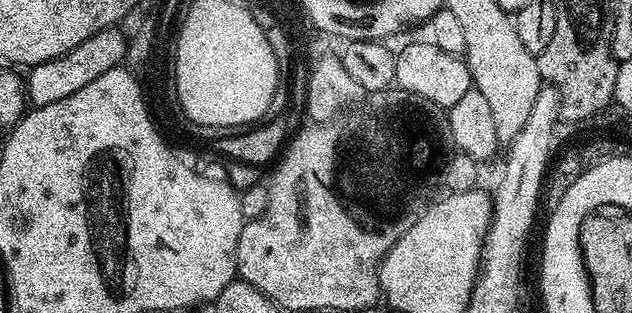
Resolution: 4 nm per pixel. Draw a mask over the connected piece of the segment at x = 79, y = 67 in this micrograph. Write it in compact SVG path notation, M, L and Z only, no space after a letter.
M119 27L103 28L98 34L86 38L74 50L64 56L54 58L50 62L31 65L26 72L26 100L33 108L50 106L50 102L59 102L61 98L70 98L70 94L82 90L89 82L94 82L106 70L119 68L125 63L128 54L128 40Z

